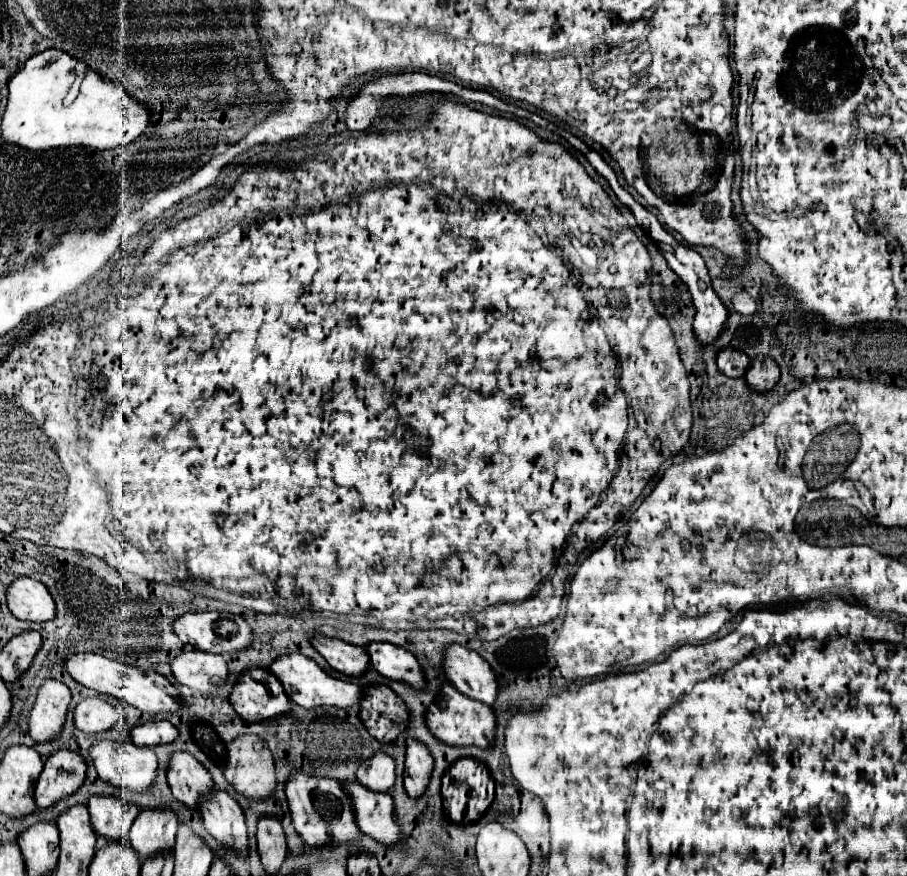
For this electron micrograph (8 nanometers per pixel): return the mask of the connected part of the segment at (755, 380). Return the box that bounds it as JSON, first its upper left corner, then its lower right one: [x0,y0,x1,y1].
[745,355,781,393]

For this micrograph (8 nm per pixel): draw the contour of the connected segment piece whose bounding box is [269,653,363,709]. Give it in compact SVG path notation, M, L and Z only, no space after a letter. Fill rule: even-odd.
M285 655L277 659L271 667L271 673L283 683L287 695L291 701L303 709L315 709L315 707L337 707L337 709L359 709L363 701L363 689L357 687L355 683L341 681L337 677L331 677L325 673L313 659L305 655Z

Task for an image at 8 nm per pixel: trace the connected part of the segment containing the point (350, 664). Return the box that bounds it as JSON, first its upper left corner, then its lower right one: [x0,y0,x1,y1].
[313,635,371,677]

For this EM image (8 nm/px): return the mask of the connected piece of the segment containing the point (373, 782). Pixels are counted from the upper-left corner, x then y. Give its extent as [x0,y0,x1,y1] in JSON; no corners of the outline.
[355,753,395,793]

